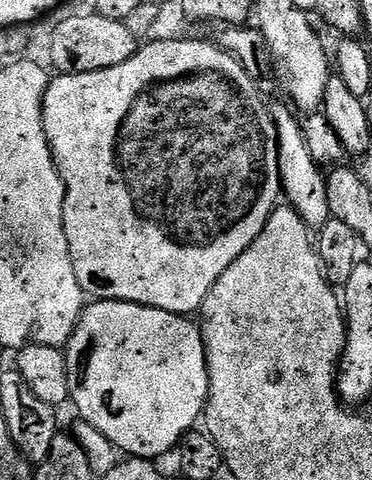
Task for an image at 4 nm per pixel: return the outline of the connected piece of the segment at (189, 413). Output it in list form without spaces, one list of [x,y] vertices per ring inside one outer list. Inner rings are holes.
[[[93,300],[86,303],[80,320],[77,321],[77,329],[73,331],[73,337],[69,339],[65,361],[69,371],[69,391],[71,393],[72,407],[77,407],[76,415],[86,420],[91,426],[97,427],[110,439],[110,442],[122,453],[139,460],[156,461],[157,456],[165,456],[169,451],[176,449],[182,443],[183,437],[194,427],[197,419],[202,419],[209,403],[209,367],[205,361],[205,339],[201,337],[200,327],[192,324],[192,319],[177,316],[174,312],[159,310],[142,304],[132,304],[122,300]]]

